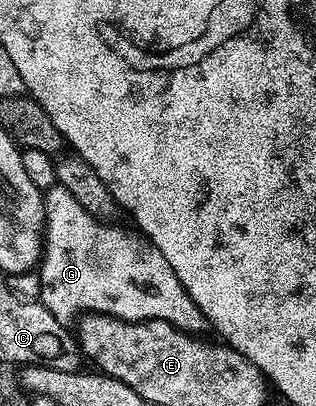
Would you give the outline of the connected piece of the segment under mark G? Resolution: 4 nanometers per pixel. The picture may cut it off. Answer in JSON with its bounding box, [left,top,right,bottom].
[38,183,177,324]

